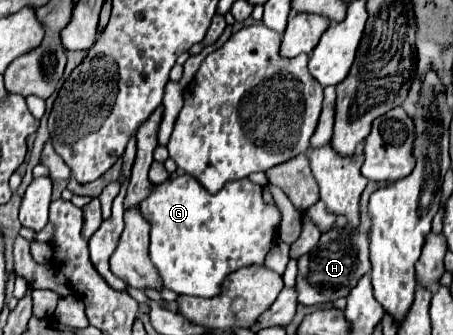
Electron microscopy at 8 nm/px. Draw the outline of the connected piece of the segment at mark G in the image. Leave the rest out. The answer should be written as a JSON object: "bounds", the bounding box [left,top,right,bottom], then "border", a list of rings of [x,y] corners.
{"bounds":[140,175,280,297],"border":[[[178,175],[176,179],[160,183],[150,197],[140,203],[140,209],[150,221],[150,261],[158,269],[164,287],[194,297],[214,297],[220,293],[220,285],[228,273],[252,263],[262,265],[280,221],[278,207],[266,205],[260,185],[250,179],[230,181],[216,195],[210,195],[192,175]]]}

